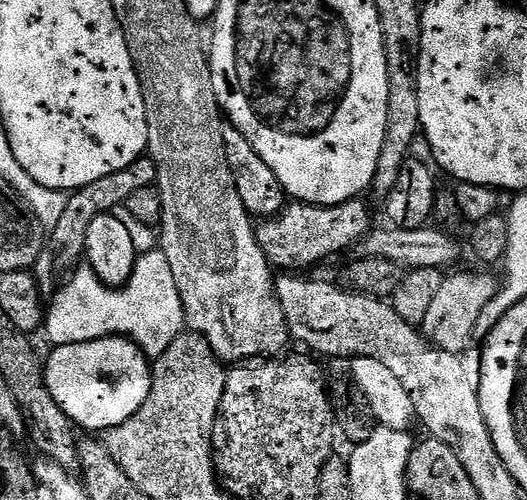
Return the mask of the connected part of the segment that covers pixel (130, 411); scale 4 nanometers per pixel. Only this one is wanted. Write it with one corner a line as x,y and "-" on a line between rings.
114,337
112,339
96,339
90,343
76,343
75,345
63,345
53,347
48,359
44,360
45,384
55,397
59,409
67,413
67,417
85,433
104,433
110,431
115,425
123,425
127,417
131,417
147,401
147,393
151,389
151,363
145,358
145,354
132,339

